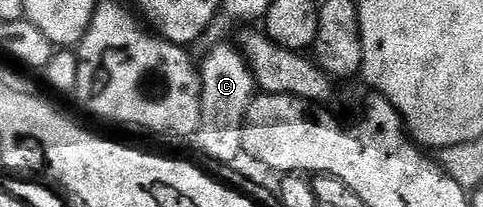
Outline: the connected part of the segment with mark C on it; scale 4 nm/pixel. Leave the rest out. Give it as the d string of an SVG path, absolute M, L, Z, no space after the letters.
M218 43L203 57L204 60L200 62L202 118L201 126L195 132L194 142L214 161L230 166L243 152L243 123L256 95L256 81L246 59L233 43Z

